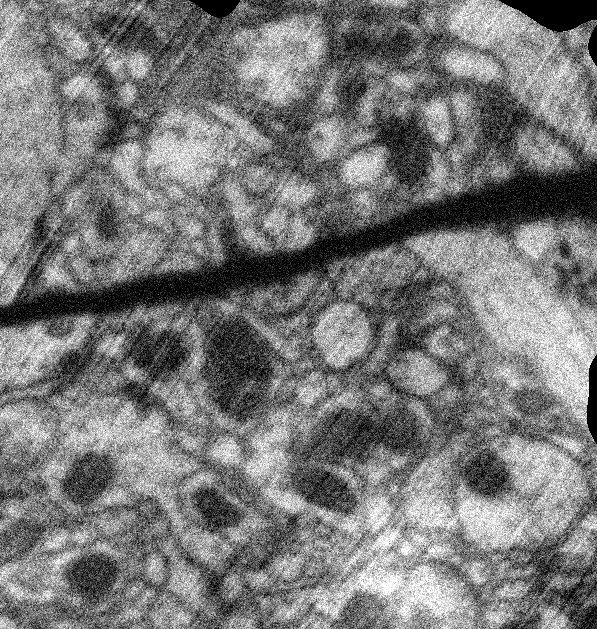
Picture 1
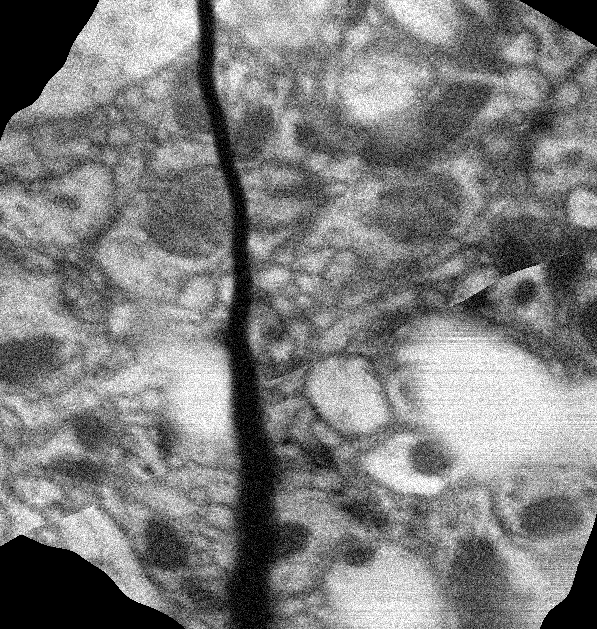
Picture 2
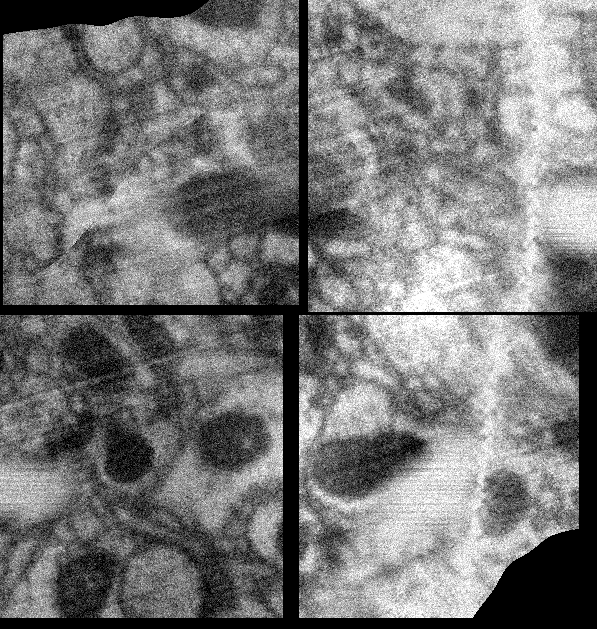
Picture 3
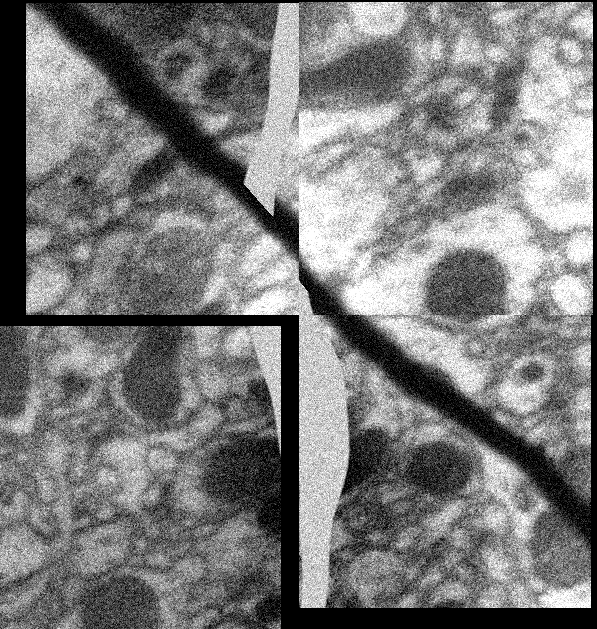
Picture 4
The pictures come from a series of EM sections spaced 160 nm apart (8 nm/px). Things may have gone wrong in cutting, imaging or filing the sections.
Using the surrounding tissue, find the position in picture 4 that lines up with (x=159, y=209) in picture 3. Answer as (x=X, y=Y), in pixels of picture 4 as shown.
(x=145, y=440)

